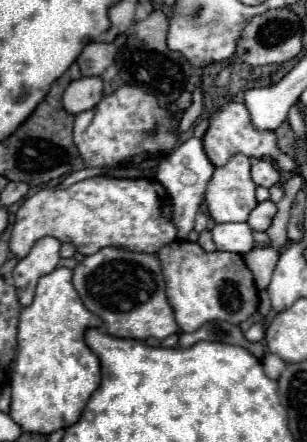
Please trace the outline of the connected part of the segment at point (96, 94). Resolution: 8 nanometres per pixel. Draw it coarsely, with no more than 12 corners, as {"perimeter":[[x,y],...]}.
{"perimeter":[[100,78],[70,82],[62,104],[74,116],[102,98]]}

